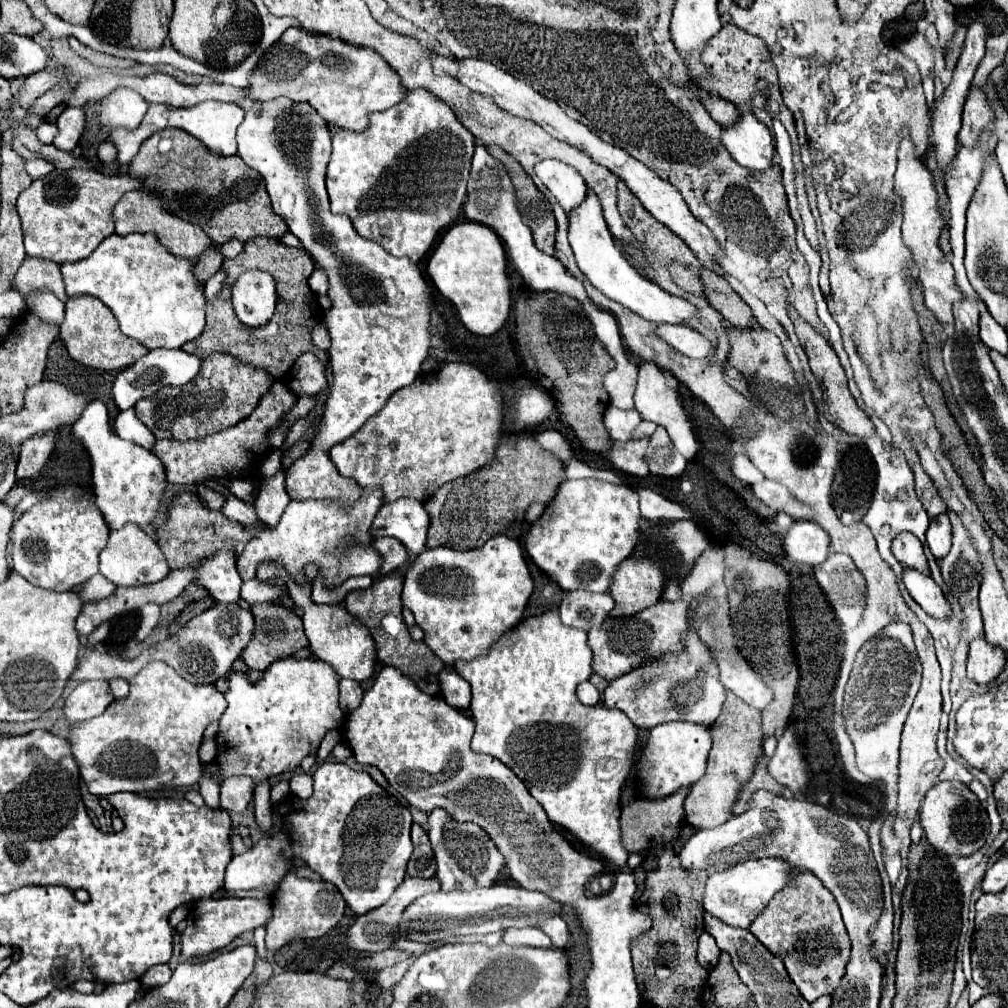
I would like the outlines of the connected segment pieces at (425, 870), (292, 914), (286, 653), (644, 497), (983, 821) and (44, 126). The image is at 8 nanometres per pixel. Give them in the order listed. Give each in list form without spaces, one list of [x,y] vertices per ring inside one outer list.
[[[412,825],[412,843],[414,843],[414,853],[408,861],[408,875],[410,877],[434,877],[436,873],[436,863],[434,855],[430,849],[430,841],[426,831],[420,825]]]
[[[290,871],[282,883],[280,889],[276,891],[274,899],[278,899],[278,907],[280,907],[280,943],[278,949],[282,945],[286,945],[292,939],[318,939],[324,933],[328,933],[330,929],[336,927],[336,923],[342,919],[344,909],[346,909],[346,901],[340,895],[340,891],[336,889],[336,885],[328,883],[328,881],[310,881],[310,879],[300,879],[294,875],[294,871]]]
[[[260,603],[260,605],[250,605],[250,611],[254,615],[254,637],[252,641],[246,645],[246,649],[242,651],[242,659],[250,669],[258,669],[264,671],[270,663],[274,663],[276,659],[286,659],[290,657],[294,651],[308,647],[308,639],[304,635],[302,629],[302,619],[296,617],[290,609],[280,607],[276,603]]]
[[[640,489],[638,491],[640,497],[640,513],[644,519],[650,521],[658,521],[658,519],[690,519],[690,511],[678,503],[672,503],[668,499],[664,499],[662,495],[654,493],[652,489]]]
[[[938,783],[934,785],[920,803],[920,825],[928,843],[946,855],[972,855],[978,851],[988,837],[988,815],[980,799],[964,783]]]
[[[42,121],[42,123],[36,127],[36,135],[38,135],[38,139],[40,139],[44,145],[50,145],[52,139],[54,139],[54,135],[56,135],[56,125]]]

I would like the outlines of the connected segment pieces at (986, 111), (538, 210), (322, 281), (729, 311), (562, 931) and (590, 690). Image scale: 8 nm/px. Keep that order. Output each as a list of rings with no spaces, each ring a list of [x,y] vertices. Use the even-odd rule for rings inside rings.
[[[972,87],[970,93],[968,93],[964,111],[962,111],[962,129],[958,133],[958,141],[962,145],[972,147],[978,141],[980,133],[988,127],[992,117],[994,117],[994,111],[988,103],[988,97],[986,97],[984,89],[982,87]]]
[[[486,145],[488,153],[502,161],[502,165],[508,169],[514,185],[514,193],[518,199],[518,209],[522,215],[522,221],[532,229],[534,233],[534,245],[548,255],[554,255],[554,233],[556,233],[556,221],[552,215],[552,207],[548,199],[536,189],[532,179],[524,173],[522,165],[512,159],[504,149],[496,145]]]
[[[316,269],[316,271],[310,275],[310,279],[308,279],[308,285],[310,285],[310,289],[312,289],[312,291],[314,291],[318,297],[326,295],[326,291],[328,291],[328,279],[326,279],[324,271]]]
[[[710,269],[700,271],[700,279],[704,285],[704,295],[708,303],[732,325],[736,327],[752,327],[756,325],[750,307],[732,291],[724,277]]]
[[[548,917],[548,919],[544,919],[538,927],[552,939],[552,947],[562,949],[562,947],[570,941],[568,927],[566,927],[566,923],[564,923],[562,919],[556,921],[556,917]]]
[[[590,681],[580,683],[578,689],[576,689],[576,695],[584,705],[598,705],[598,701],[600,701],[600,693]]]

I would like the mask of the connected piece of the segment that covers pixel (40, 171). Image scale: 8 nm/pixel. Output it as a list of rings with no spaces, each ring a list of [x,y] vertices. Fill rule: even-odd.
[[[24,159],[24,169],[30,173],[32,179],[40,179],[46,177],[54,169],[54,165],[44,159]]]

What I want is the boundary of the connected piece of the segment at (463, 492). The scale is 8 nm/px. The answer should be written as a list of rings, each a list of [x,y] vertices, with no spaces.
[[[534,437],[520,439],[518,443],[500,443],[492,463],[480,467],[468,477],[460,477],[442,485],[426,503],[430,515],[430,529],[426,547],[440,547],[450,543],[454,549],[468,551],[482,547],[494,535],[512,535],[512,527],[522,523],[522,513],[534,501],[548,503],[556,495],[564,479],[564,463],[542,449]]]

